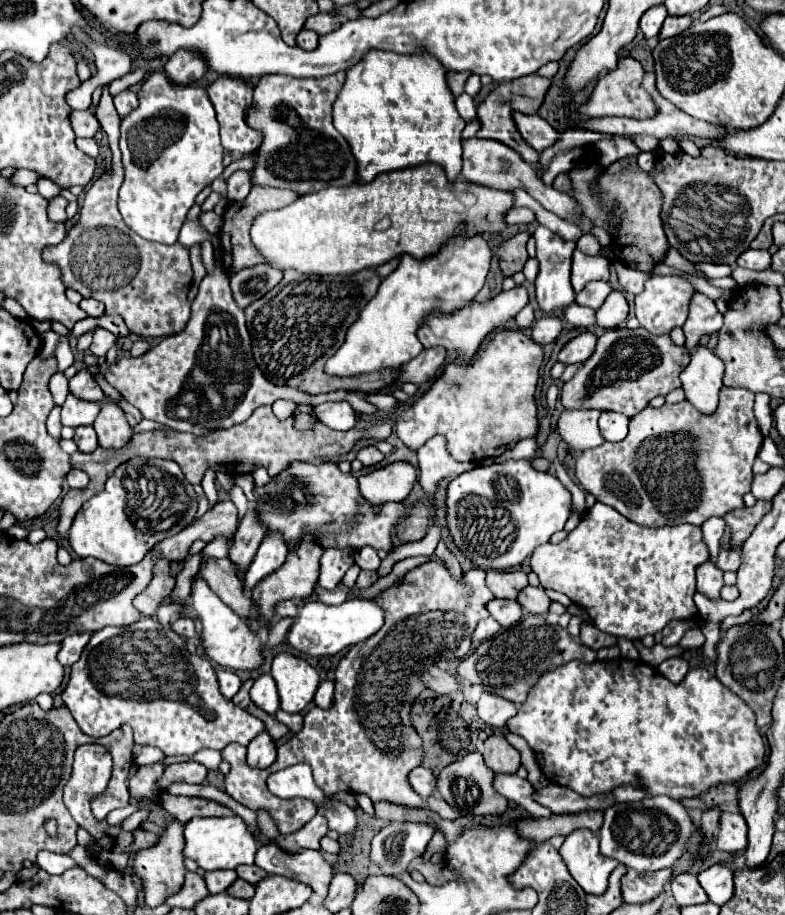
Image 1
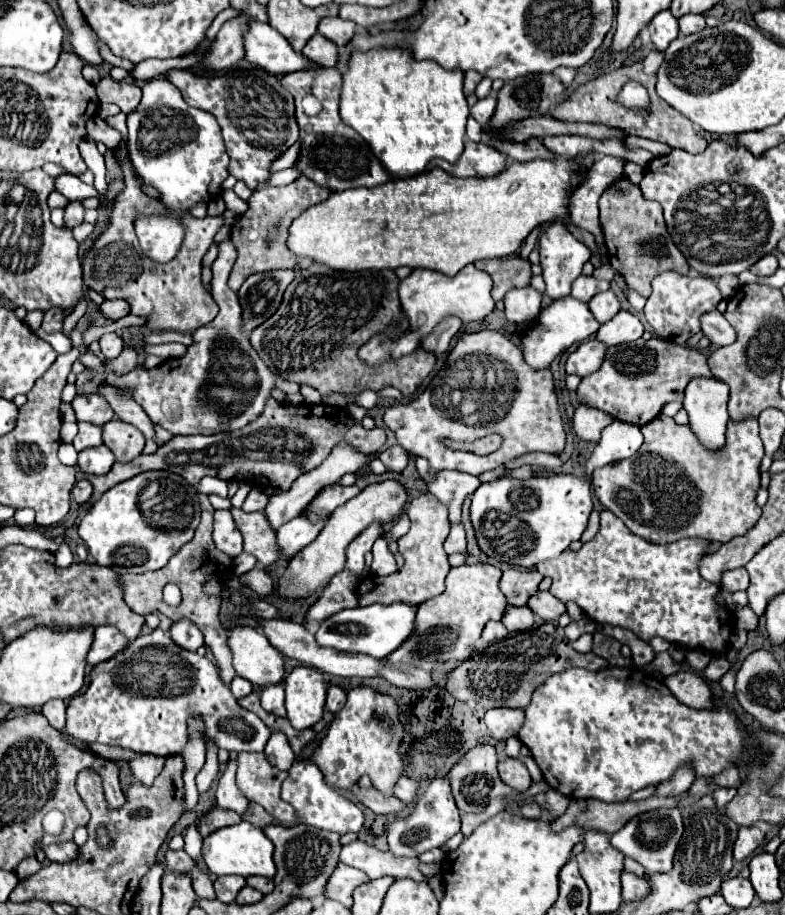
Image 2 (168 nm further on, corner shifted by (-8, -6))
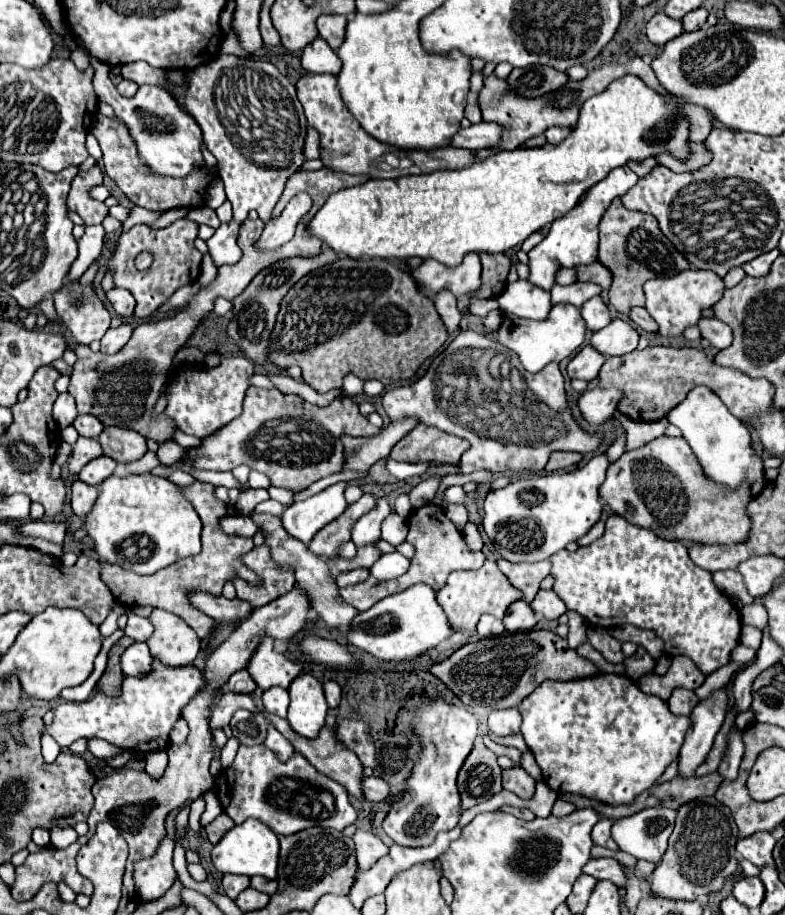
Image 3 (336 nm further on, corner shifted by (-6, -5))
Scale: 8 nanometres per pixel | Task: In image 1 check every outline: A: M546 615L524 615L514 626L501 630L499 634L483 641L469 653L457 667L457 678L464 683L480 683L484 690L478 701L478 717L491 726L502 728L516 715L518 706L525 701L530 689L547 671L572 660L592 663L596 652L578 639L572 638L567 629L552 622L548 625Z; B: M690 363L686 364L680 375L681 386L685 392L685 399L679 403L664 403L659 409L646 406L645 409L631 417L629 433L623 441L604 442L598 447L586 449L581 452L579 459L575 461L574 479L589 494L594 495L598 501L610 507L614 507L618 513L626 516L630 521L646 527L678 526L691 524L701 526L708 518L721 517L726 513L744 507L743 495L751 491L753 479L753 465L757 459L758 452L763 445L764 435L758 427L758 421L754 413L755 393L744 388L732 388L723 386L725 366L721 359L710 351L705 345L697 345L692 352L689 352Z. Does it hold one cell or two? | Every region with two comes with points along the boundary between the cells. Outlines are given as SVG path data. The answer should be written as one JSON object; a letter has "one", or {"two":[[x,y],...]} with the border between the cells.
{"A":{"two":[[488,693],[498,694],[518,705]]},"B":{"two":[[723,386],[718,392],[717,406],[712,413],[702,413],[685,399]]}}

